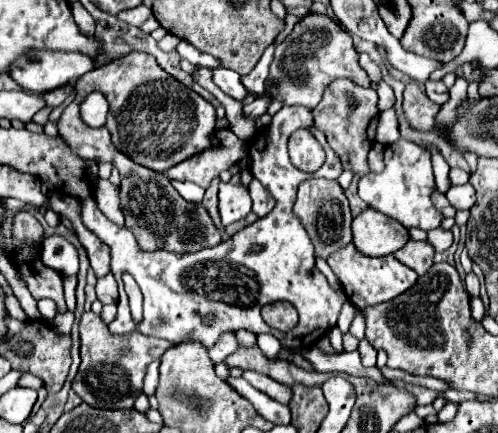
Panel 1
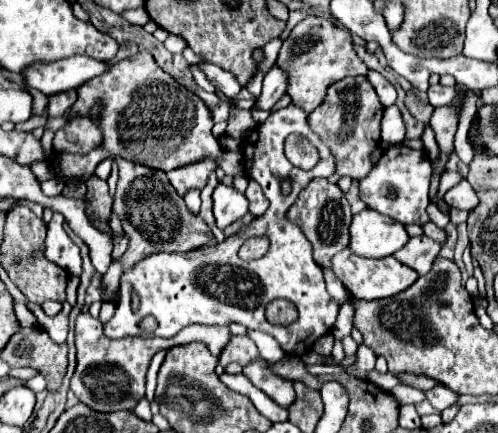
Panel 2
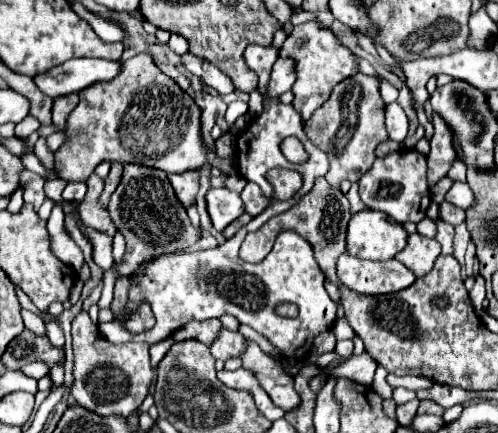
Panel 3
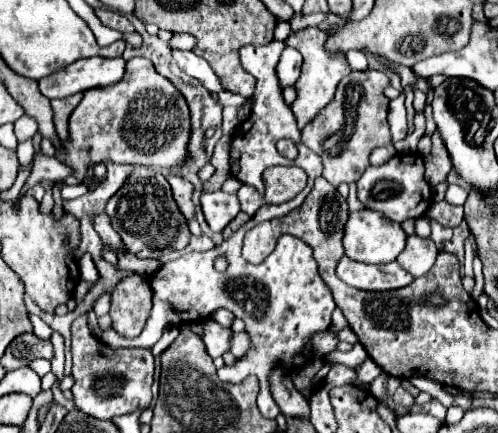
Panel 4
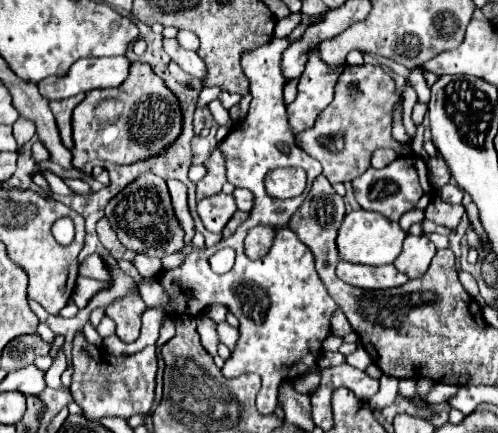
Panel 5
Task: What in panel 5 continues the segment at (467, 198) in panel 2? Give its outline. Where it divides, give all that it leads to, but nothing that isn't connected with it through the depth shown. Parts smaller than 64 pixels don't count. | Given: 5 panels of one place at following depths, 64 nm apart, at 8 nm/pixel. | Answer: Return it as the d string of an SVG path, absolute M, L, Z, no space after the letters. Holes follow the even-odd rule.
M446 184L438 190L438 196L448 204L460 204L462 202L462 190L454 184Z

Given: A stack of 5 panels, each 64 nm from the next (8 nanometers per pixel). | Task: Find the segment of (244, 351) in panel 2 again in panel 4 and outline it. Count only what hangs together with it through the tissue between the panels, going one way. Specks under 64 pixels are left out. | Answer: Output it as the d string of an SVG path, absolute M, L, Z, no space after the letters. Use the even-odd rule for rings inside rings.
M212 318L202 320L204 324L204 332L202 332L202 340L206 344L206 350L212 358L222 356L222 352L226 352L230 348L230 332L226 328L222 328L218 322L214 322Z

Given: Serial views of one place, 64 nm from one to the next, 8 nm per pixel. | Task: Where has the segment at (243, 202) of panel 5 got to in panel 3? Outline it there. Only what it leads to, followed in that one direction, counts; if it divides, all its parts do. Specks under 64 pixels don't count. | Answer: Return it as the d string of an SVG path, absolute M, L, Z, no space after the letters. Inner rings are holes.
M248 182L242 190L242 200L244 200L244 210L250 214L250 216L258 216L266 206L268 206L268 198L260 192L260 188L252 182Z

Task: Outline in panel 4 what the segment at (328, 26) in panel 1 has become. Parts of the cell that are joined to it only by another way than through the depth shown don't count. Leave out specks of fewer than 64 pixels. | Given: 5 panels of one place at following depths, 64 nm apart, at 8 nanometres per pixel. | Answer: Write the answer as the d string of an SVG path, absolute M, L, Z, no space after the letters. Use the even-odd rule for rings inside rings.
M304 28L304 30L296 32L296 34L290 34L288 40L286 40L286 46L298 48L302 52L302 56L304 56L302 74L294 84L298 96L296 96L294 104L290 106L300 130L310 120L314 120L314 116L324 108L324 104L328 104L328 100L332 100L338 82L350 72L350 66L348 66L346 58L344 58L344 54L328 54L324 50L324 40L326 40L326 32L322 32L320 28Z

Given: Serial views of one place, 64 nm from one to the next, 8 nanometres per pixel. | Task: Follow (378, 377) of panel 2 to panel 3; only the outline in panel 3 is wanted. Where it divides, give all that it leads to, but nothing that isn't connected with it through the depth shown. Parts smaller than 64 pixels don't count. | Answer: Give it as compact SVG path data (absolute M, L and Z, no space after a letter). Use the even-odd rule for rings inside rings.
M388 374L388 384L392 386L392 388L396 388L399 386L408 388L410 390L420 390L420 389L429 389L433 385L433 381L421 377L421 376L392 376L392 374Z

